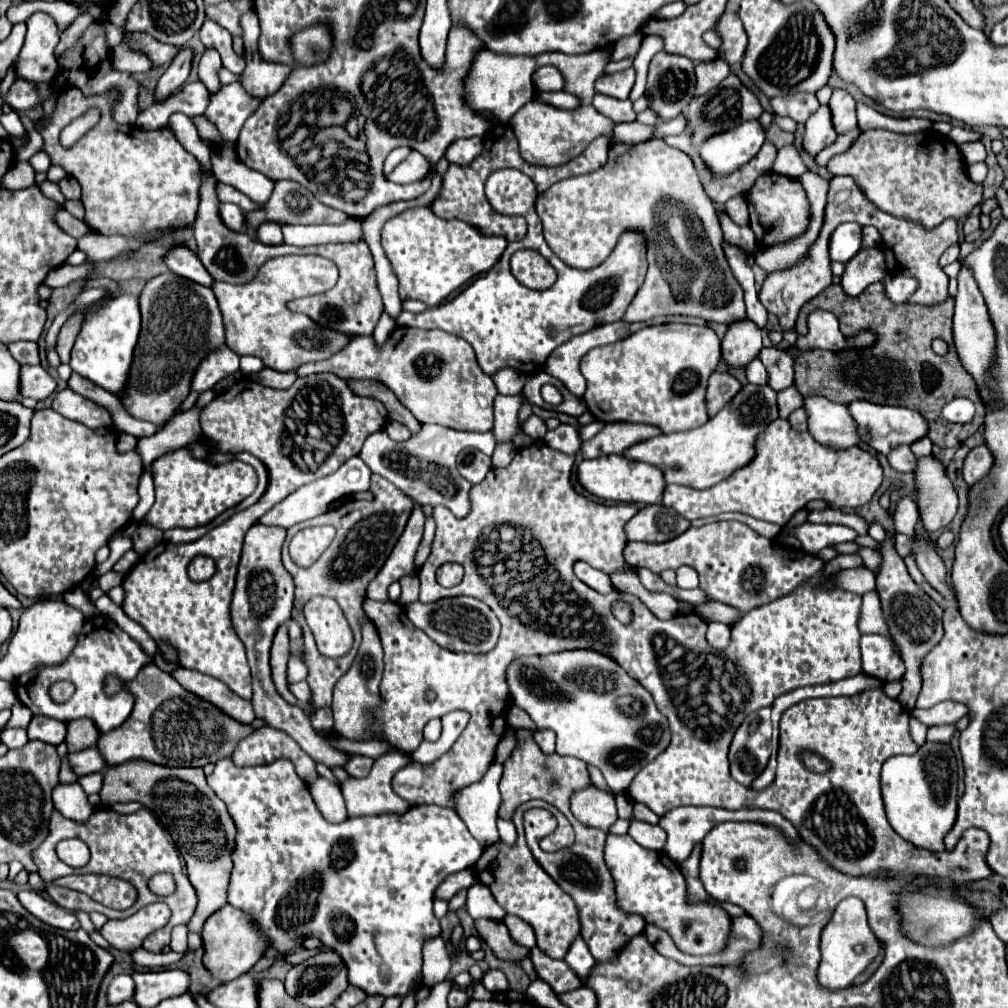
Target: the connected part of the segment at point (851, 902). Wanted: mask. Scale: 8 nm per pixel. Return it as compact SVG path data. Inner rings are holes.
M844 899L838 903L832 919L822 931L820 951L822 951L822 958L817 971L817 979L821 987L830 990L839 990L852 985L856 977L876 959L880 951L880 941L874 937L874 933L868 927L866 909L860 899ZM856 945L864 945L864 951L856 953L854 949Z

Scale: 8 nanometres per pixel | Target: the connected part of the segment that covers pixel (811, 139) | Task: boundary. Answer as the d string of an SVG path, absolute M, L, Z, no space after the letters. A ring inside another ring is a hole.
M820 105L820 109L806 121L804 147L810 155L818 155L818 151L822 151L830 143L834 143L836 137L838 137L838 133L836 133L834 123L832 123L830 107Z

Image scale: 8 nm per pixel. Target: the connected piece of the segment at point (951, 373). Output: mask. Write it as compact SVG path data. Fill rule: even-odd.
M878 281L874 285L870 285L860 297L850 297L842 291L840 285L830 285L824 293L820 293L818 297L814 297L812 301L808 301L802 309L800 309L800 317L798 317L798 323L796 323L796 331L800 335L806 335L806 317L808 313L816 311L816 309L826 309L826 311L832 311L838 315L840 319L840 331L844 335L854 335L856 331L860 329L866 329L870 327L874 333L876 333L876 343L868 349L860 349L860 351L842 351L842 353L832 353L832 351L822 351L822 349L810 349L810 351L798 351L794 349L792 351L792 357L794 357L794 371L796 371L796 389L804 395L804 397L810 397L810 395L820 395L820 397L826 397L834 403L852 403L856 399L864 399L864 401L870 401L870 403L880 403L880 405L900 405L900 407L910 407L910 409L916 409L920 415L924 415L928 419L928 425L930 425L930 433L928 437L938 445L938 447L956 447L960 445L964 439L968 439L970 435L976 433L976 429L982 425L984 421L984 401L980 399L980 393L978 393L978 387L972 379L972 375L966 371L964 373L964 367L954 351L954 339L952 339L952 311L954 311L954 299L948 297L946 301L938 303L938 305L912 305L912 303L892 303L886 293L884 293L884 283ZM932 339L944 339L950 347L950 351L940 357L932 351L930 343ZM956 397L968 397L974 401L976 405L976 415L970 423L948 423L944 419L940 419L940 411L942 407L956 399Z

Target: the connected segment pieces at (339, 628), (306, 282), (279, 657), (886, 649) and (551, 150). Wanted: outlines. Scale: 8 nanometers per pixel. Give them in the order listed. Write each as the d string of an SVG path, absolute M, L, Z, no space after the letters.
M314 597L304 607L306 621L316 637L318 649L324 655L338 657L350 651L352 631L342 615L342 609L330 597Z
M288 255L266 261L258 275L246 285L230 285L216 281L212 291L224 315L226 345L240 357L260 357L266 367L276 371L292 371L310 361L330 359L334 353L338 353L350 343L350 337L320 327L310 317L292 313L286 305L294 297L316 295L324 289L334 287L336 279L338 269L328 259L322 259L318 255Z
M284 623L282 627L278 627L274 643L272 643L270 651L271 676L274 679L274 685L278 689L278 693L292 705L296 705L296 697L288 691L288 683L286 683L286 663L290 657L290 645L288 645L288 625Z
M862 635L860 651L862 651L862 669L866 675L876 677L884 683L902 679L904 661L896 655L890 639L882 635Z
M530 101L526 103L508 123L518 141L520 141L520 153L522 159L526 159L532 165L542 165L542 167L558 167L574 157L578 157L586 145L590 145L596 137L612 135L612 121L598 113L592 105L582 105L578 109L566 111L566 109L556 109L552 105L546 105L542 101Z

